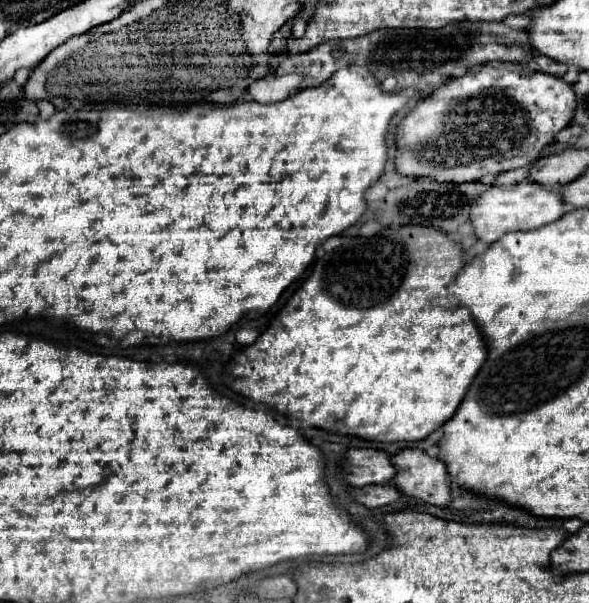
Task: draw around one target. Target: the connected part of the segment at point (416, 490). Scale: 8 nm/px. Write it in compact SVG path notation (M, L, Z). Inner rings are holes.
M403 449L393 455L393 465L397 467L393 483L401 493L439 507L451 503L449 473L441 459L421 449Z

